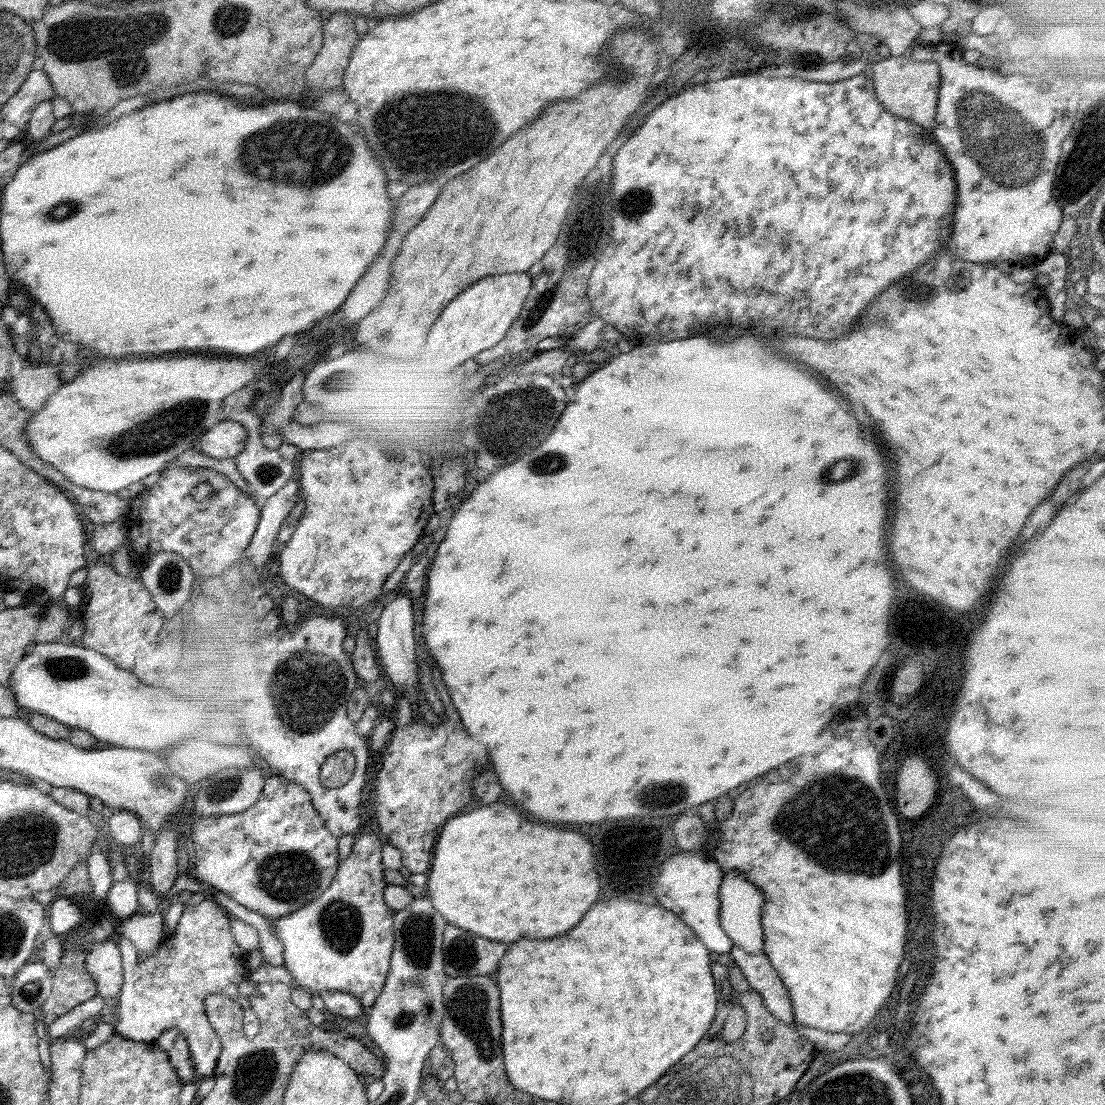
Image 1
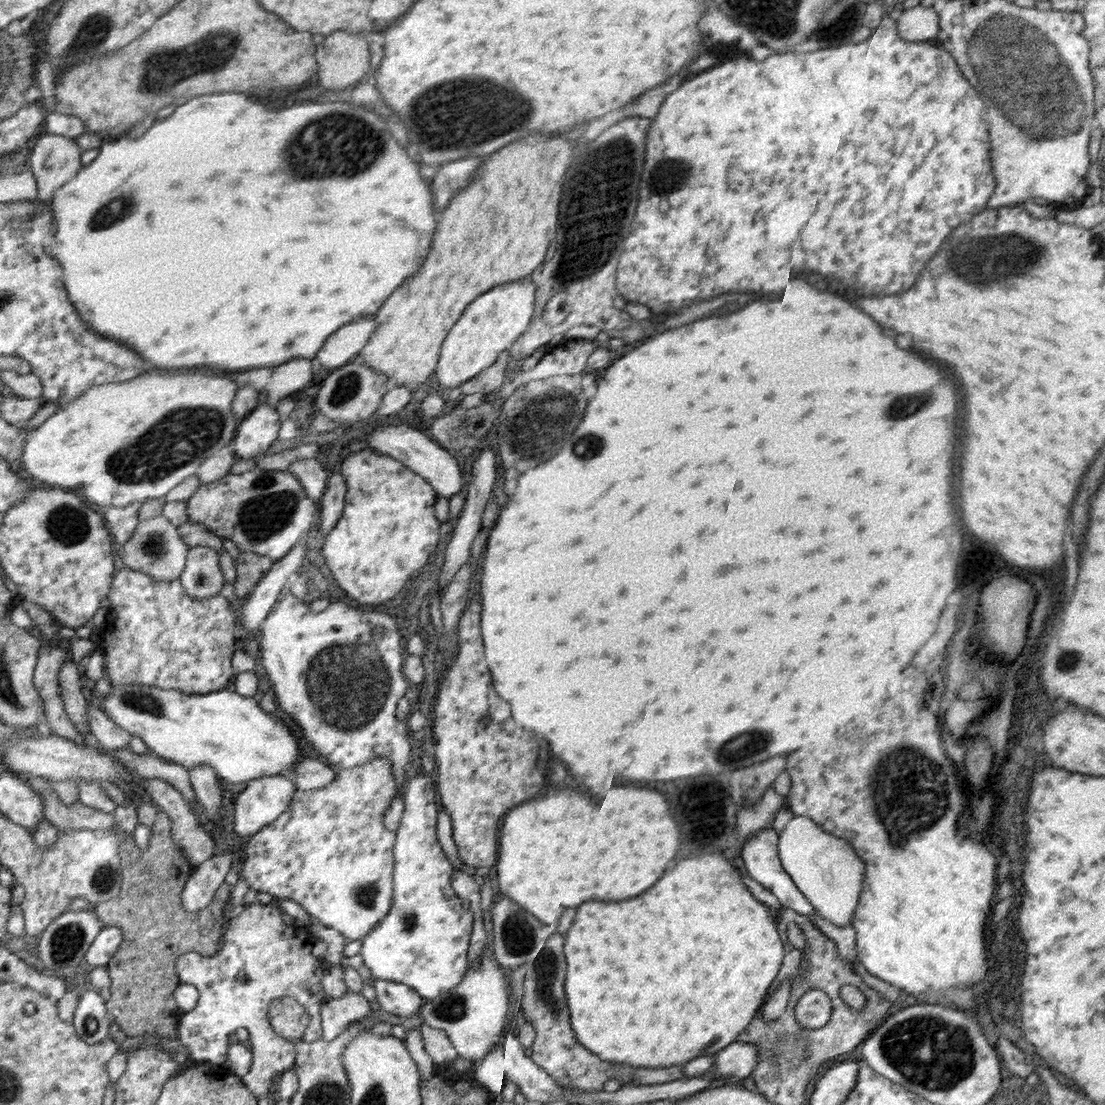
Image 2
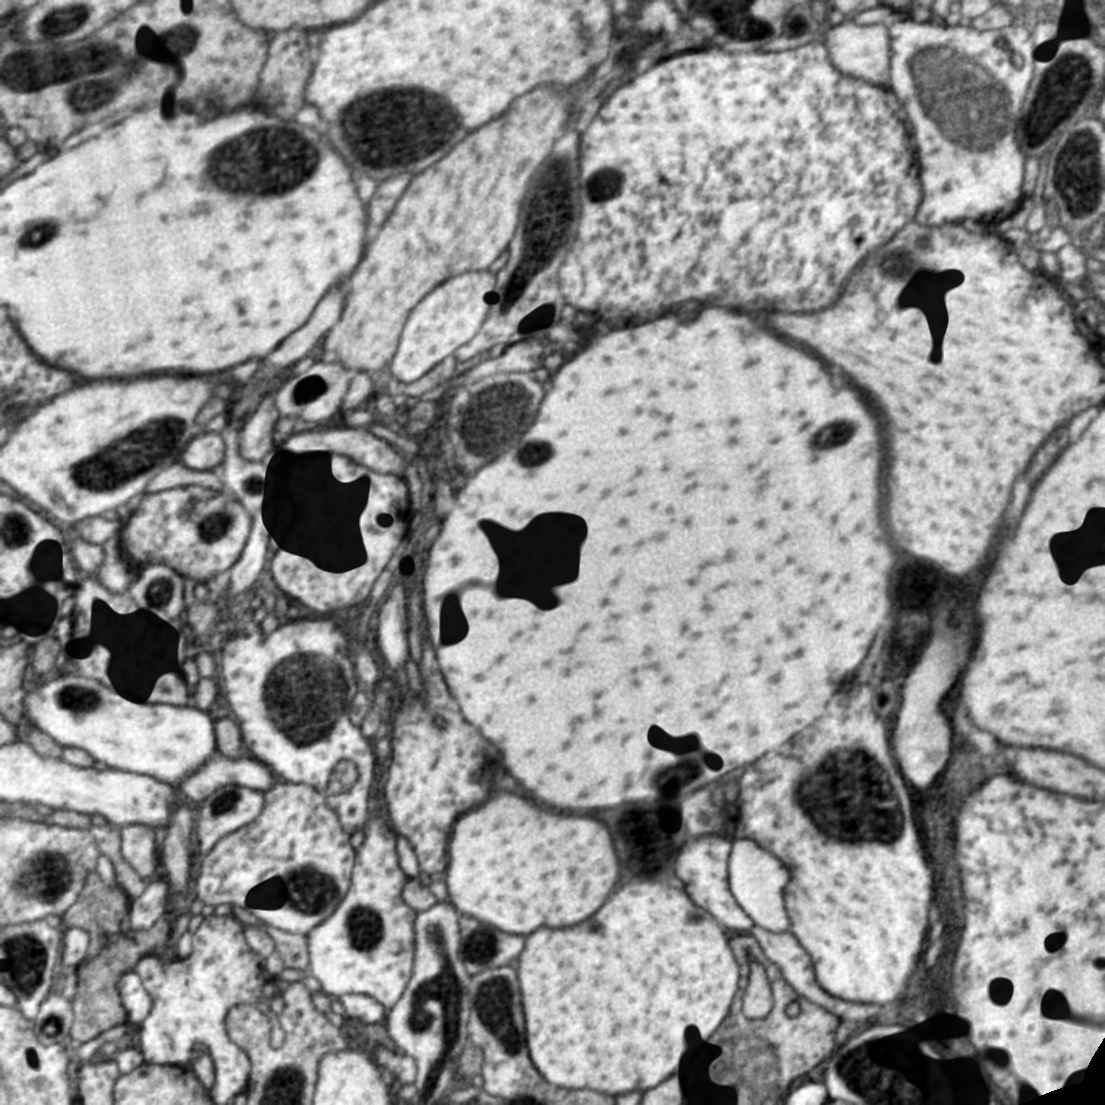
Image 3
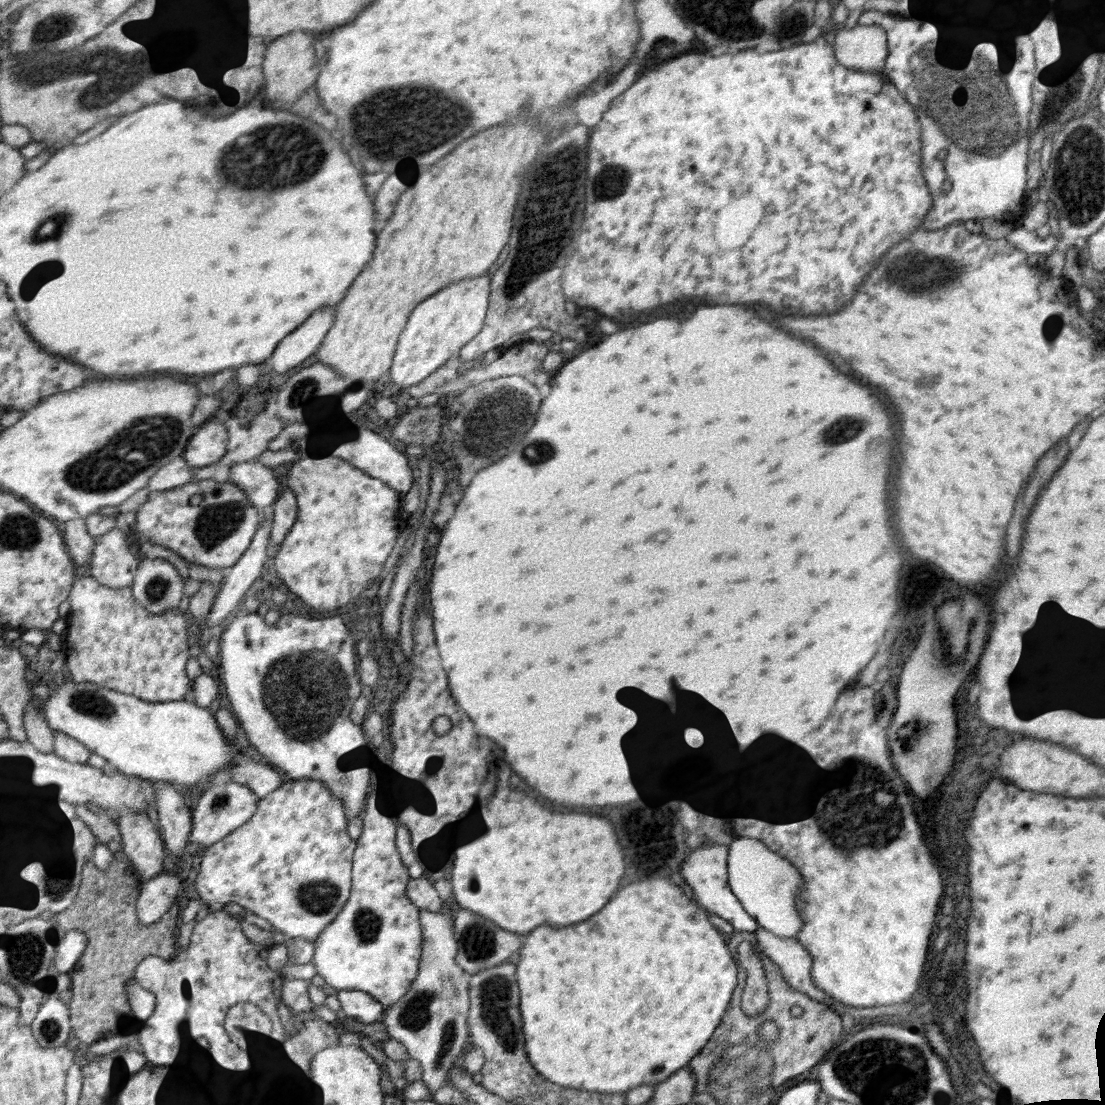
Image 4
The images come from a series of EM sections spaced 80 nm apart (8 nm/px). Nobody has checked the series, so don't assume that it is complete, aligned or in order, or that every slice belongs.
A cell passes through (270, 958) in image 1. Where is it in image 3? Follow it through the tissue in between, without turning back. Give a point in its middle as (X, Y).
(294, 948)

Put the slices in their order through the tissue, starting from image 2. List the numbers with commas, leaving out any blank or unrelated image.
2, 4, 3, 1

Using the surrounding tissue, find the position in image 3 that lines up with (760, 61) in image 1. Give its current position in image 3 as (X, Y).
(709, 37)

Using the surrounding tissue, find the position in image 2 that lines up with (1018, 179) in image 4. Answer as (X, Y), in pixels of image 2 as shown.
(1074, 160)

